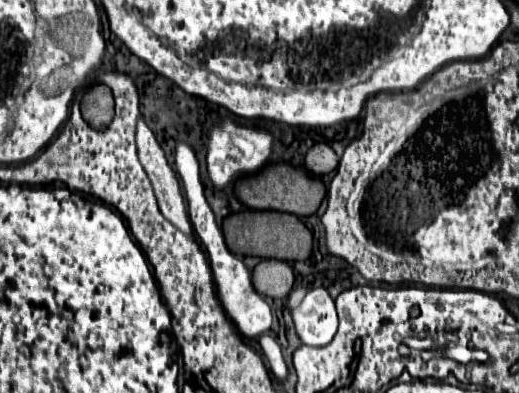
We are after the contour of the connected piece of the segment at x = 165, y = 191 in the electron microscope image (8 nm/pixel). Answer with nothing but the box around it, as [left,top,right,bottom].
[136,119,196,239]

